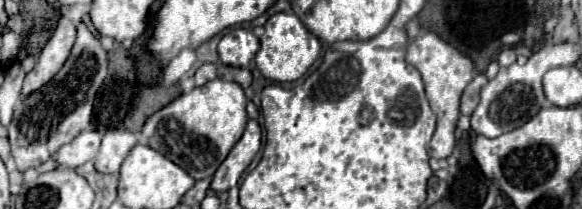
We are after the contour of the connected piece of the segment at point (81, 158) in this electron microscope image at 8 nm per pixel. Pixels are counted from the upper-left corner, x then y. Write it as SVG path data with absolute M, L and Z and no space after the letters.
M81 132L73 142L63 144L57 154L55 160L59 162L59 166L63 168L77 168L85 162L89 162L101 144L101 134L99 132Z

